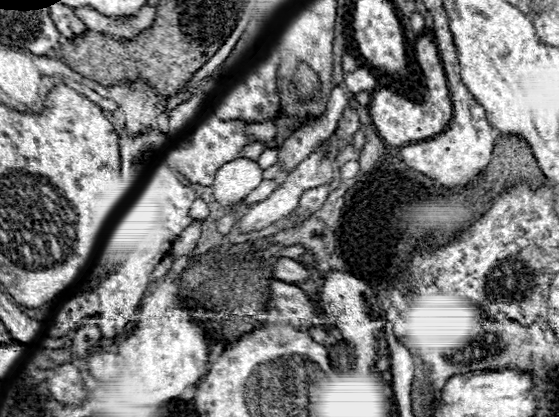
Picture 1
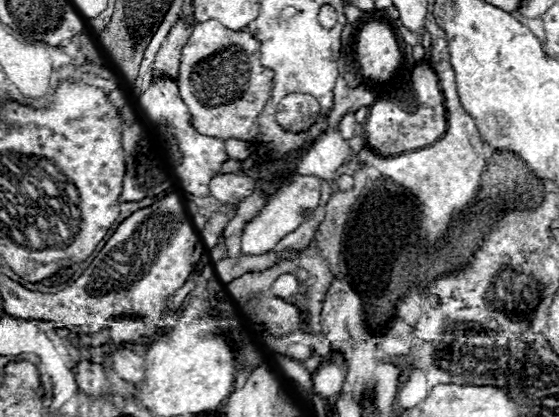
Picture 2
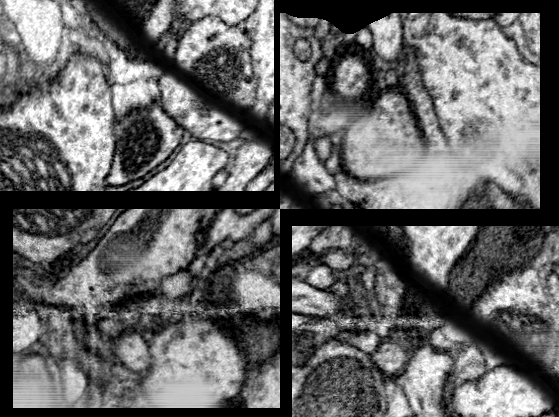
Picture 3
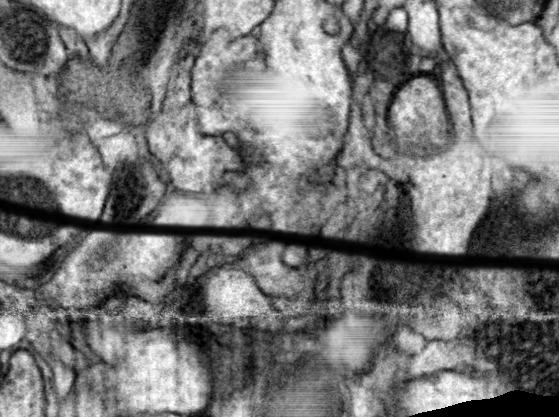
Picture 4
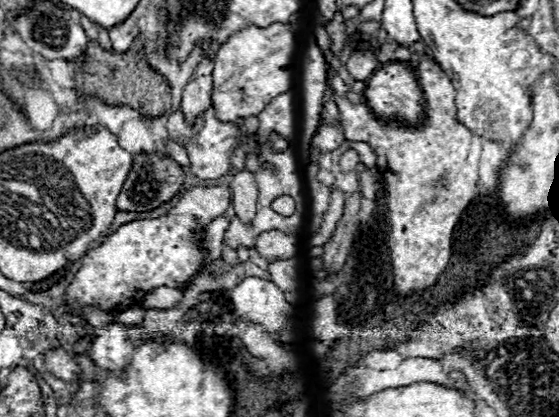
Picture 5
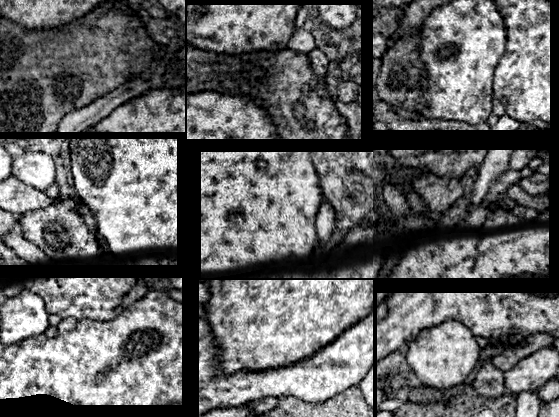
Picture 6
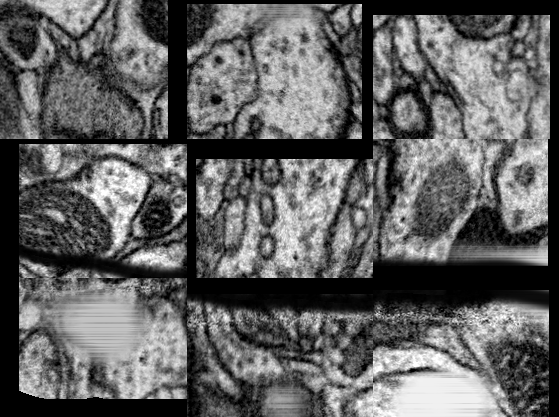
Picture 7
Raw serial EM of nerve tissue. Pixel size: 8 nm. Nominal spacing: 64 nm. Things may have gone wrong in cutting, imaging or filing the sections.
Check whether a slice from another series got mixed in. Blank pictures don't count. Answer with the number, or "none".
6

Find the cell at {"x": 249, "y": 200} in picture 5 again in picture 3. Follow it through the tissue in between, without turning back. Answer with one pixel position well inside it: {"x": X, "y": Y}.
{"x": 253, "y": 157}

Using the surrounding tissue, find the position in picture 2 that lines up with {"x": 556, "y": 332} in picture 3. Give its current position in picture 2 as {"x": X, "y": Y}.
{"x": 556, "y": 295}

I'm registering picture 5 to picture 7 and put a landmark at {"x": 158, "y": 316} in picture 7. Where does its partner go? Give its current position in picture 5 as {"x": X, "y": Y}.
{"x": 153, "y": 355}

